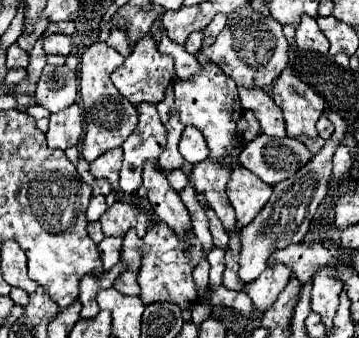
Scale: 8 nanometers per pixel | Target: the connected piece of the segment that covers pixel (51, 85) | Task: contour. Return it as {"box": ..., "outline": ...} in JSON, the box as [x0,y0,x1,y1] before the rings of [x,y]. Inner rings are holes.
{"box":[35,64,77,112],"outline":[[[47,64],[35,90],[37,104],[47,108],[49,112],[59,112],[71,106],[75,98],[77,98],[77,76],[67,66]]]}

